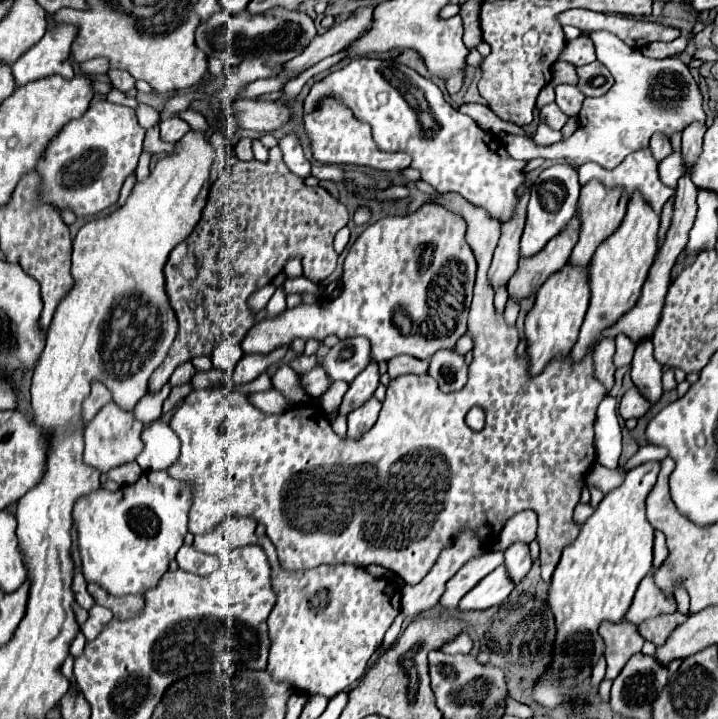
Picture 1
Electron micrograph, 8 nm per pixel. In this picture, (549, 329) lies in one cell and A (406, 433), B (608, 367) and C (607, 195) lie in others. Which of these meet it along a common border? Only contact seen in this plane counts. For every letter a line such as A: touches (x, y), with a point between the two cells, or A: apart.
A: touches (545, 364)
B: apart
C: touches (577, 266)

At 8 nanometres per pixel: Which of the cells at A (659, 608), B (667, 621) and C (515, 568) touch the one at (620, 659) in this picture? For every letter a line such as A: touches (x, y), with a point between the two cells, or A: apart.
A: touches (629, 622)
B: touches (639, 633)
C: apart

